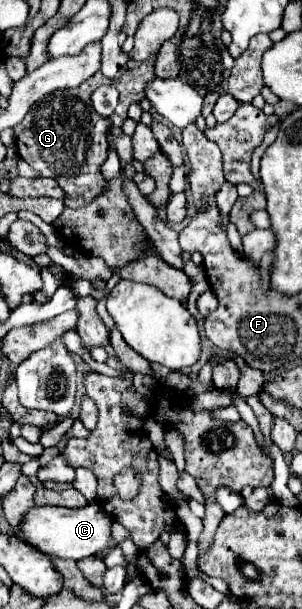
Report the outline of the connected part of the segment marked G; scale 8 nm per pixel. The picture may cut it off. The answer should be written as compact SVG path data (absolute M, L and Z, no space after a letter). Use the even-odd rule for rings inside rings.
M102 73L98 77L90 77L84 85L76 89L62 89L50 93L42 101L32 107L32 113L24 117L20 125L16 125L16 149L18 155L44 177L60 179L60 187L66 191L68 207L84 207L94 197L104 191L106 179L100 173L100 165L108 157L108 131L120 127L126 117L118 117L118 123L110 117L100 117L90 105L90 93L100 87L116 83L116 79L108 79Z

